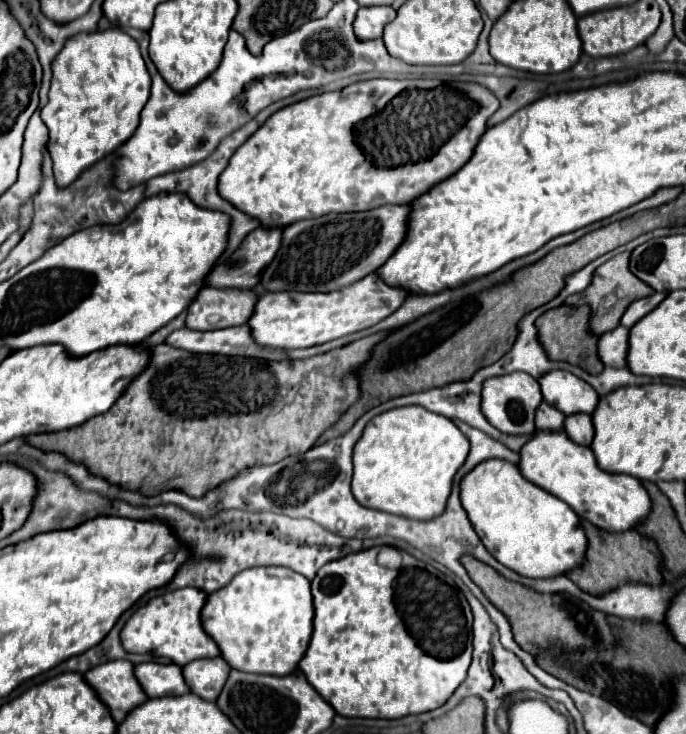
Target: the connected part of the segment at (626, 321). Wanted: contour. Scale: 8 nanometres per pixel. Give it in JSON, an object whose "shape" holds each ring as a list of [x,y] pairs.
{"shape":[[[652,294],[652,296],[646,296],[646,298],[640,298],[640,300],[632,302],[632,304],[626,308],[620,324],[626,326],[626,328],[632,328],[640,318],[644,318],[650,310],[654,310],[664,298],[666,298],[666,294]]]}

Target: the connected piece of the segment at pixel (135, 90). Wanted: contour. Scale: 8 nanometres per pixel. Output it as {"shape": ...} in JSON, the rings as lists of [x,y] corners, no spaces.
{"shape":[[[118,28],[104,32],[78,34],[66,42],[62,52],[52,62],[52,84],[48,94],[48,104],[40,110],[44,124],[48,126],[48,152],[54,162],[56,186],[66,188],[72,184],[84,170],[88,170],[98,160],[112,154],[120,148],[138,128],[140,112],[150,96],[150,74],[142,60],[136,40],[124,34]]]}

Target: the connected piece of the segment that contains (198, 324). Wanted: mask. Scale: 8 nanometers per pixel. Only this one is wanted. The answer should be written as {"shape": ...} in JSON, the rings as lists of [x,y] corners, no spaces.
{"shape":[[[202,288],[188,308],[186,326],[190,330],[218,330],[242,326],[254,310],[256,294],[246,290]]]}

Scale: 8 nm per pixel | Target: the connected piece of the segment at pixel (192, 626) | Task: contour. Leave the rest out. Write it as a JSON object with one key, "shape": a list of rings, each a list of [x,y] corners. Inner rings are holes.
{"shape":[[[180,588],[152,598],[146,606],[138,608],[124,624],[120,632],[124,650],[134,654],[162,656],[178,666],[184,666],[198,658],[218,656],[220,654],[218,646],[214,646],[214,640],[204,632],[200,624],[200,610],[204,602],[206,602],[206,594],[198,588]]]}

